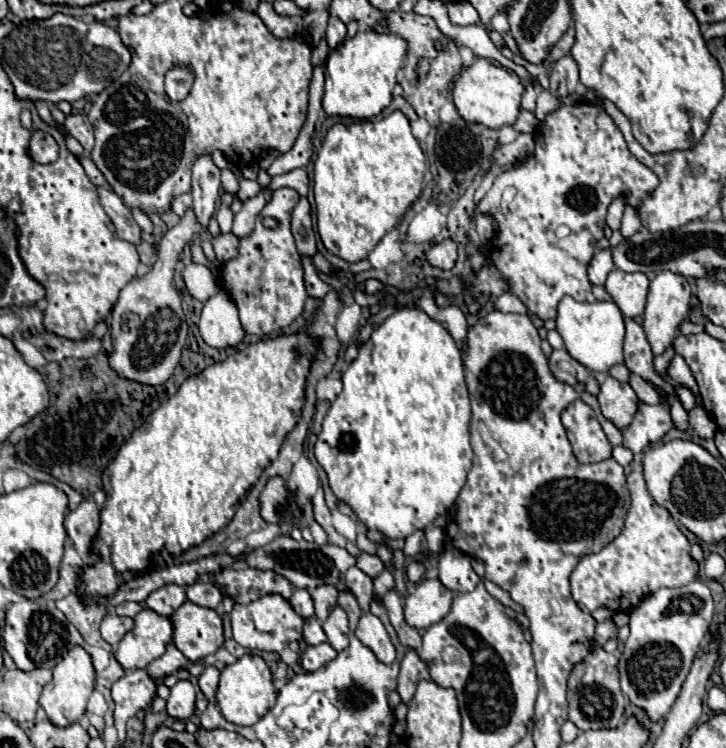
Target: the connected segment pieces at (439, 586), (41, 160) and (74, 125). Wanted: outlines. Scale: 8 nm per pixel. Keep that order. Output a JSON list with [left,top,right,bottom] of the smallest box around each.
[[404,578,454,630],[28,132,58,164],[64,114,94,154]]

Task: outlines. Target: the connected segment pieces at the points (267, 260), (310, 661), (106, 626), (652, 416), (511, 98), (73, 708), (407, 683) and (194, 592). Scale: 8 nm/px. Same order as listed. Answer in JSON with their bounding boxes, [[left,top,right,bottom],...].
[[218,188,308,336],[300,642,336,672],[100,616,134,648],[624,400,670,452],[452,58,520,130],[40,646,96,726],[398,650,430,702],[186,580,222,608]]

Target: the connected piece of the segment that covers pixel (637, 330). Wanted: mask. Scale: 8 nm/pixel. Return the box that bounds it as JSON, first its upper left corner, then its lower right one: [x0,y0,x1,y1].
[624,318,674,394]

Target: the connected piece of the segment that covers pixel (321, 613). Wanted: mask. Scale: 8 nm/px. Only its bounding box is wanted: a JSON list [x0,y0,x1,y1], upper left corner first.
[310,586,338,622]

